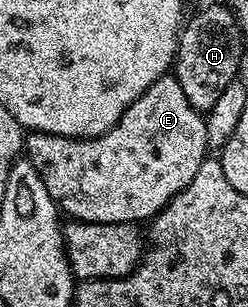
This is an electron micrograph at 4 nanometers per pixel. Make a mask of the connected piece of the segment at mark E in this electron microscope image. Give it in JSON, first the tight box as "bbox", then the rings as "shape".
{"bbox":[25,74,208,223],"shape":[[[174,74],[162,75],[137,101],[125,109],[115,127],[110,127],[95,139],[70,139],[50,135],[44,131],[31,131],[25,139],[25,158],[35,167],[49,189],[49,197],[57,200],[72,220],[80,223],[133,223],[150,221],[166,207],[168,201],[181,193],[197,177],[204,159],[208,158],[206,118],[185,97]]]}

